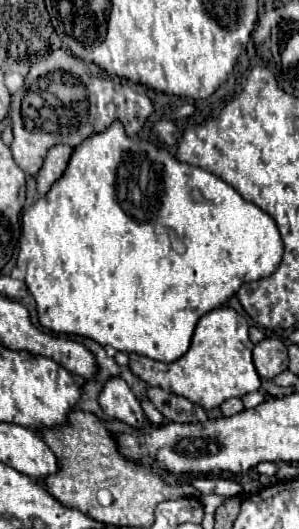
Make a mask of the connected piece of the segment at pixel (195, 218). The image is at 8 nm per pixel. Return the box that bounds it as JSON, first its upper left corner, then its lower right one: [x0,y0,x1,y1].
[17,120,283,362]

